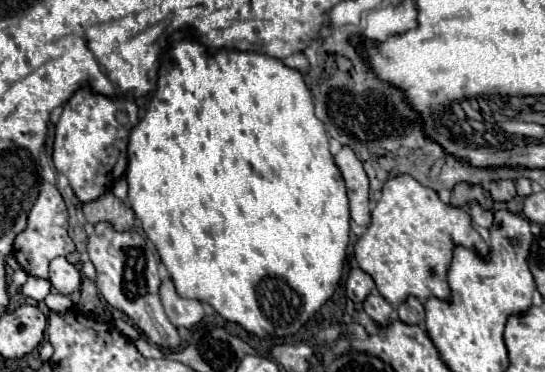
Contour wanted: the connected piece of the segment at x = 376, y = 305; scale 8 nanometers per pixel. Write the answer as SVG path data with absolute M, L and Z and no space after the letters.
M373 289L373 291L367 295L367 299L363 301L363 309L365 309L365 313L367 313L373 321L377 321L377 323L381 323L381 325L385 325L385 323L389 321L391 305L381 297L381 293L379 293L377 289Z

